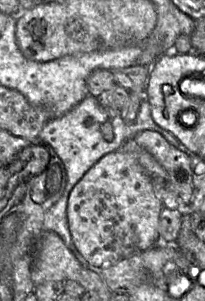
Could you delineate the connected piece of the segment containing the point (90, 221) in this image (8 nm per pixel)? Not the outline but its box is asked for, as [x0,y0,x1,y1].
[67,149,162,270]

